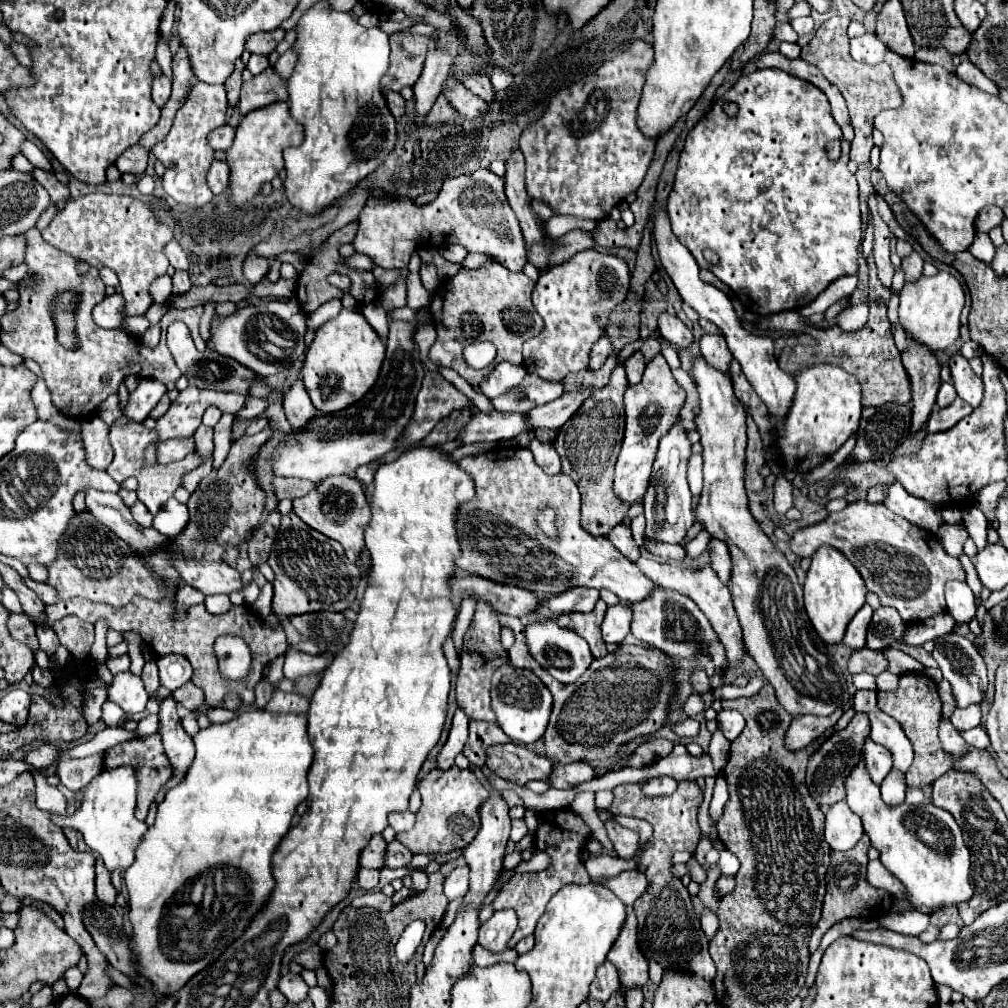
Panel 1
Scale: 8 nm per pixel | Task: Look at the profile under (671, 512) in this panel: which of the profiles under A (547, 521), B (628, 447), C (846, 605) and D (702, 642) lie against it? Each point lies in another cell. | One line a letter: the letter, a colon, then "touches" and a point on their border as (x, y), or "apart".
A: apart
B: touches (654, 457)
C: apart
D: apart

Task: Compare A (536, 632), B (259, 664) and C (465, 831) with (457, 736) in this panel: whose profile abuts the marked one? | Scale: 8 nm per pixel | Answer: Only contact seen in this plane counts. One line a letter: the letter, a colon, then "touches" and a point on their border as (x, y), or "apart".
A: apart
B: apart
C: touches (445, 768)

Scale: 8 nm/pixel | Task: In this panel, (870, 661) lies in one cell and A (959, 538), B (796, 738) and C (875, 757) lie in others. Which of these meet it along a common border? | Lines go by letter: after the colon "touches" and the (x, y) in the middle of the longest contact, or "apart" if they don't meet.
A: apart
B: apart
C: apart

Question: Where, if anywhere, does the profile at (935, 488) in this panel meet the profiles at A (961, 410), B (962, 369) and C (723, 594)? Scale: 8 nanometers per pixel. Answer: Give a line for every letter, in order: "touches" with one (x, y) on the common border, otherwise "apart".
A: touches (953, 426)
B: touches (982, 393)
C: apart

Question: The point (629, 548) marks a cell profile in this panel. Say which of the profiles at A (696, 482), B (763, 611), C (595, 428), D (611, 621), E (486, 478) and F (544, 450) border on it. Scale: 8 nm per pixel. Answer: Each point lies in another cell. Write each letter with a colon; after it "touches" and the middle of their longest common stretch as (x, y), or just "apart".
A: apart
B: apart
C: touches (613, 528)
D: apart
E: touches (620, 551)
F: apart

